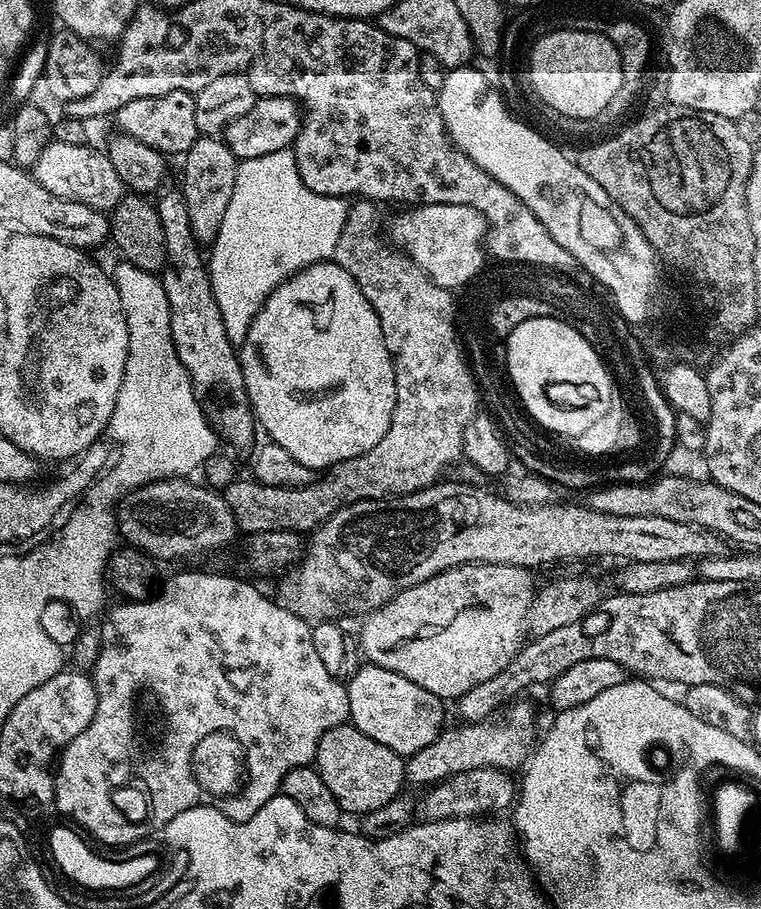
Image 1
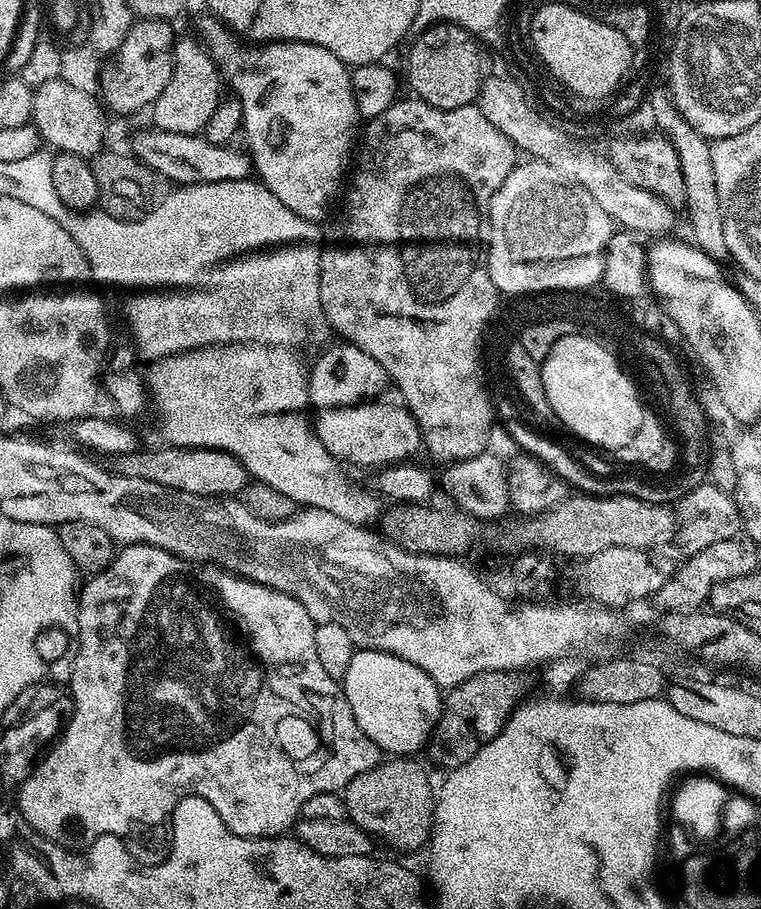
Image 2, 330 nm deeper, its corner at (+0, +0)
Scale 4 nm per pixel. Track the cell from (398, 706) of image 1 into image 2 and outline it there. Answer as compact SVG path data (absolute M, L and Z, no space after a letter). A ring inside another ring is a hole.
M356 650L352 653L352 661L344 675L342 687L358 726L362 726L366 738L380 747L381 753L404 758L409 754L416 754L427 740L429 743L433 739L442 711L442 690L418 666L391 656L389 652Z

